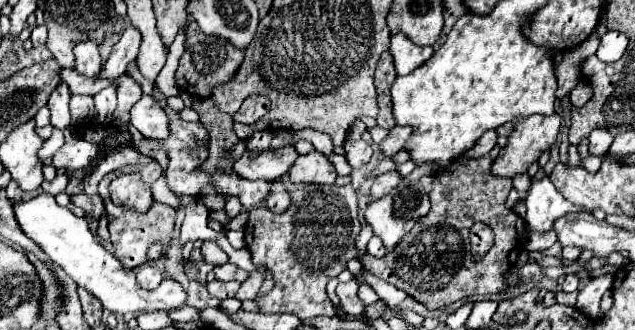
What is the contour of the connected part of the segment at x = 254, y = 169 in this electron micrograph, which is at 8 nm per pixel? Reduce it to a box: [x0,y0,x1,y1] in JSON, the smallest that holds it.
[233,146,297,180]

